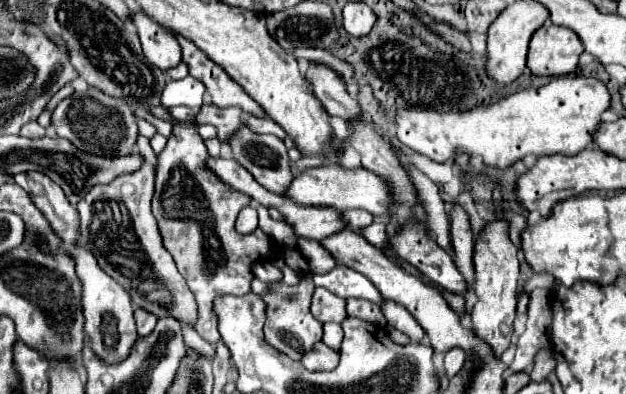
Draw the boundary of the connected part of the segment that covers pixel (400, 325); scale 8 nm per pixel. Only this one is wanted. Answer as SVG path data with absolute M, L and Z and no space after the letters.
M383 300L381 312L383 312L387 324L393 326L393 328L397 328L397 330L401 330L401 332L405 332L411 338L411 342L421 342L425 338L423 328L409 314L409 310L405 310L401 304L391 302L391 300Z

